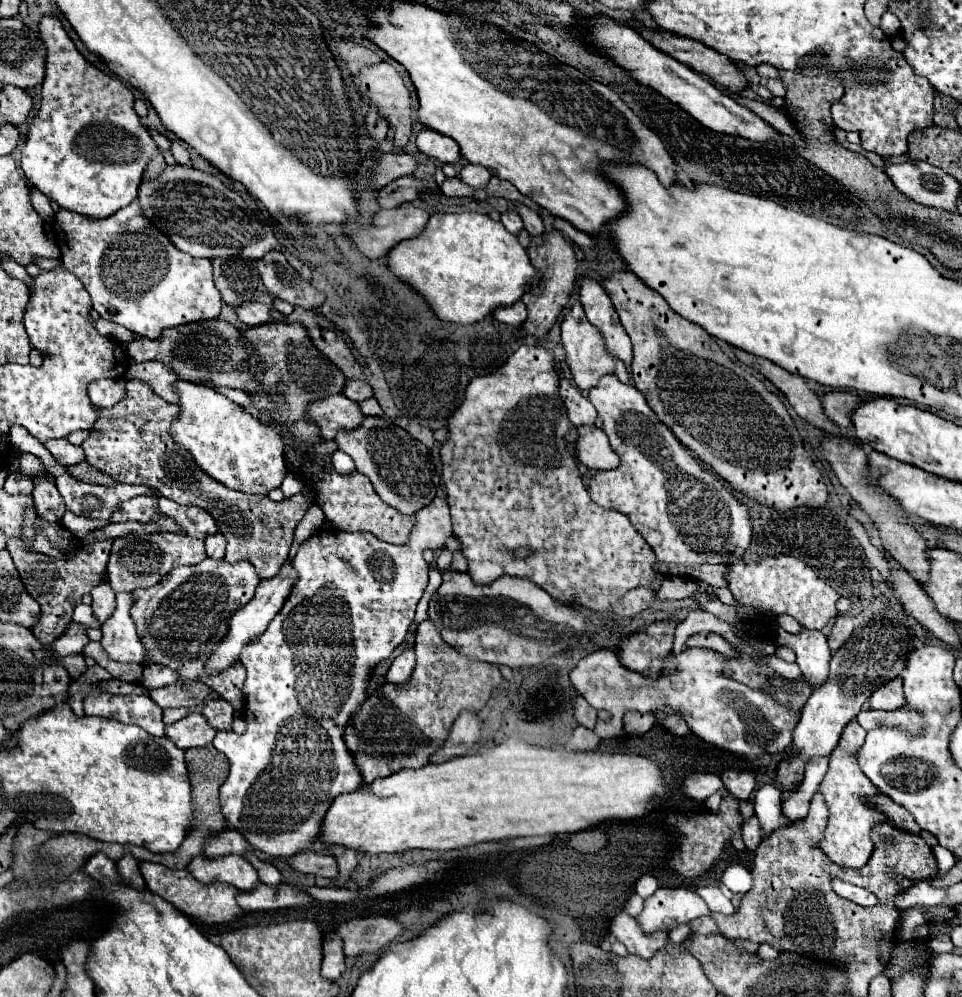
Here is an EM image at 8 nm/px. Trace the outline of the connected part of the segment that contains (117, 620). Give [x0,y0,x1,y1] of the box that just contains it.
[102,592,146,662]

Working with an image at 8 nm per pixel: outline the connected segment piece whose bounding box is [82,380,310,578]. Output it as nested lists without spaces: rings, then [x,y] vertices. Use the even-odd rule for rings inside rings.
[[[128,380],[126,396],[120,402],[112,408],[96,408],[96,412],[96,422],[82,444],[88,464],[114,476],[122,484],[148,484],[174,502],[206,508],[228,542],[224,556],[228,562],[248,560],[256,566],[260,578],[276,576],[288,560],[292,528],[296,528],[296,520],[300,520],[310,506],[302,494],[274,502],[262,494],[244,494],[216,484],[216,480],[192,464],[192,456],[188,456],[184,448],[176,448],[176,444],[170,442],[168,430],[170,422],[176,418],[176,406],[162,400],[146,384],[136,380]]]

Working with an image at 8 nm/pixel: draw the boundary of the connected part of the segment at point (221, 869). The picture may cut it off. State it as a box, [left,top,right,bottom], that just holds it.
[188,856,260,892]

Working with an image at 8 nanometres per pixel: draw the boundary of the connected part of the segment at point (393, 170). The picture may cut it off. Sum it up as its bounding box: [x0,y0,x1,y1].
[374,152,416,188]

